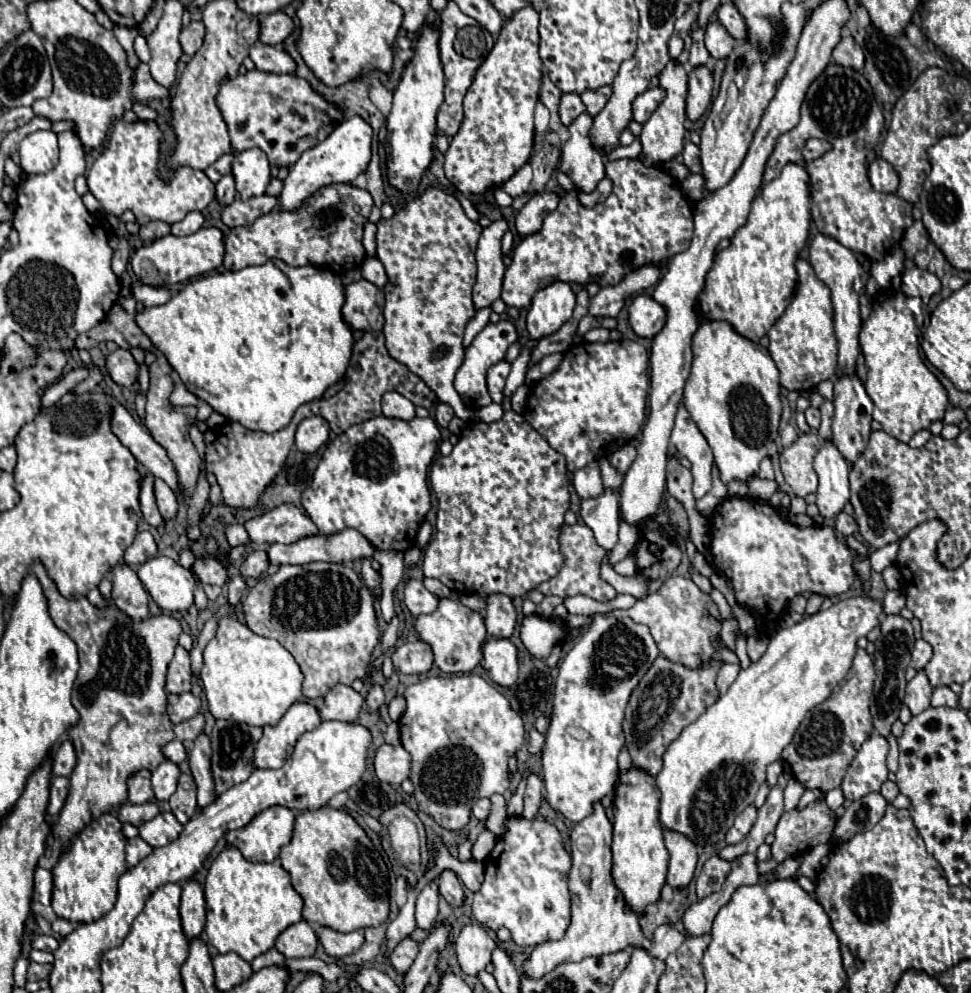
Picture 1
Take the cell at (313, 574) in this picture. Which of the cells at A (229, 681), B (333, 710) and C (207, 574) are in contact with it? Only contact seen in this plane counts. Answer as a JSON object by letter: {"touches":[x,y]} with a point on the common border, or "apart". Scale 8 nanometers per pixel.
{"A":{"touches":[285,649]},"B":{"touches":[335,686]},"C":"apart"}

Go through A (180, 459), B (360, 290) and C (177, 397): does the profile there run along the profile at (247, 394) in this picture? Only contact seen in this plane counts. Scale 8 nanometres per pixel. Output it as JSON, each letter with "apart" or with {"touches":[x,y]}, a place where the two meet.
{"A":{"touches":[167,360]},"B":{"touches":[341,309]},"C":{"touches":[189,390]}}

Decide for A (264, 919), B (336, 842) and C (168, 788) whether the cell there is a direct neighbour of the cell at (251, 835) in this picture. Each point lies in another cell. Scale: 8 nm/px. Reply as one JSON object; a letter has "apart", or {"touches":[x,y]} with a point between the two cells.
{"A":{"touches":[247,859]},"B":{"touches":[290,839]},"C":"apart"}

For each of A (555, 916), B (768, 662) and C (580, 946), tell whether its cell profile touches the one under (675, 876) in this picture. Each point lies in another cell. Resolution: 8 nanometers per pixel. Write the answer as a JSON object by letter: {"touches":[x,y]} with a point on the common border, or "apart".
{"A":"apart","B":{"touches":[681,835]},"C":"apart"}

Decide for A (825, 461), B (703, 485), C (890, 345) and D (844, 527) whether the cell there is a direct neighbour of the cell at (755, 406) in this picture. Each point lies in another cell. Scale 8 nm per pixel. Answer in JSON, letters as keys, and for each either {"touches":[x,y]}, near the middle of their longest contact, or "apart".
{"A":"apart","B":{"touches":[699,431]},"C":"apart","D":"apart"}

